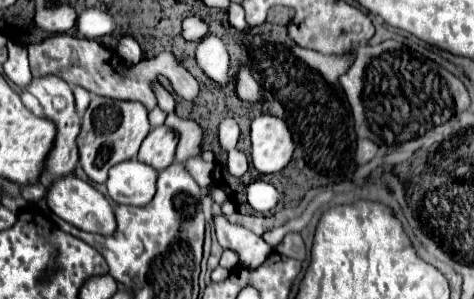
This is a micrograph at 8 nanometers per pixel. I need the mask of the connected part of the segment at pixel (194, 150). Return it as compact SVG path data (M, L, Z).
M184 120L184 130L180 132L180 144L176 150L176 162L184 162L190 156L202 156L206 162L214 162L214 152L202 150L202 128L194 120Z

